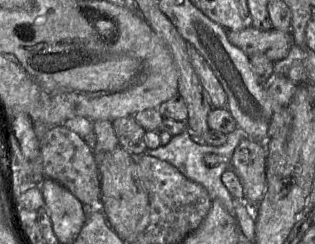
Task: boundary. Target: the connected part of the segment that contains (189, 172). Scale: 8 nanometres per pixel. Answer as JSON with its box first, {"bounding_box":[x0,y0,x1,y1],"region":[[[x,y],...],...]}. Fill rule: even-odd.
{"bounding_box":[146,128,244,217],"region":[[[187,128],[183,133],[173,136],[167,145],[159,146],[156,149],[147,149],[146,154],[170,163],[185,177],[202,185],[207,190],[212,201],[219,201],[232,216],[236,217],[234,197],[223,184],[221,177],[223,172],[230,168],[233,152],[242,138],[244,138],[244,133],[240,128],[237,128],[233,132],[227,134],[227,141],[222,146],[197,144],[191,140],[190,130]],[[207,153],[217,154],[220,157],[220,163],[214,167],[208,167],[204,162],[204,156]]]}

